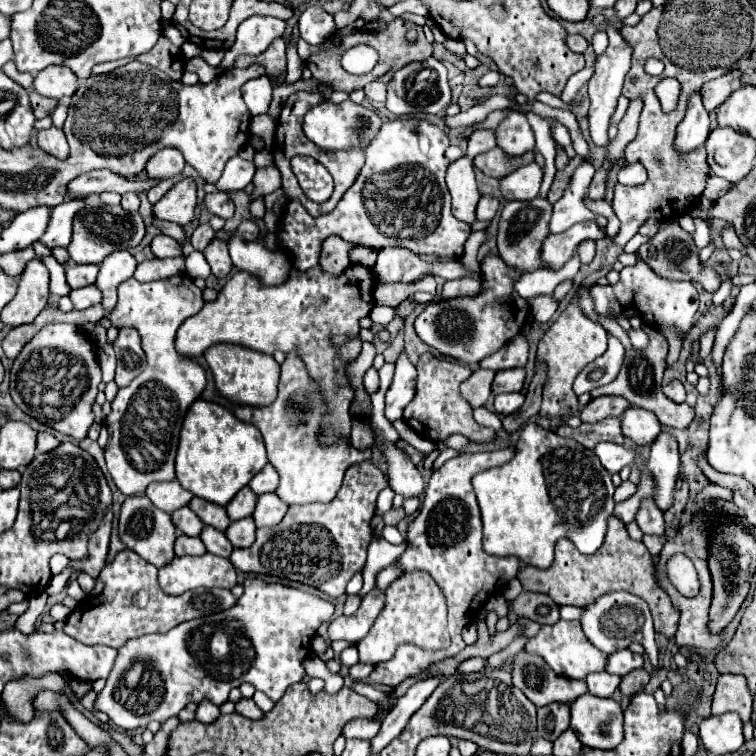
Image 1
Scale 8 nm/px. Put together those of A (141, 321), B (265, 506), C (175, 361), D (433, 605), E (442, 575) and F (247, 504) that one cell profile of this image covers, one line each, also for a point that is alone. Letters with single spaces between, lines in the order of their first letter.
A C
B
D
E
F

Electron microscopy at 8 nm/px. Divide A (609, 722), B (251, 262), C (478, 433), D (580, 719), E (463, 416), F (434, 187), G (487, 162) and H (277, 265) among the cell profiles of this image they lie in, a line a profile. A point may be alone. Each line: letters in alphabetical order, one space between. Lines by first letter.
A D
B H
C E
F
G

